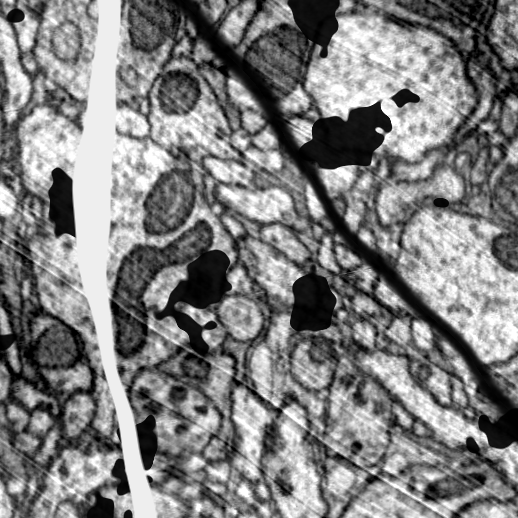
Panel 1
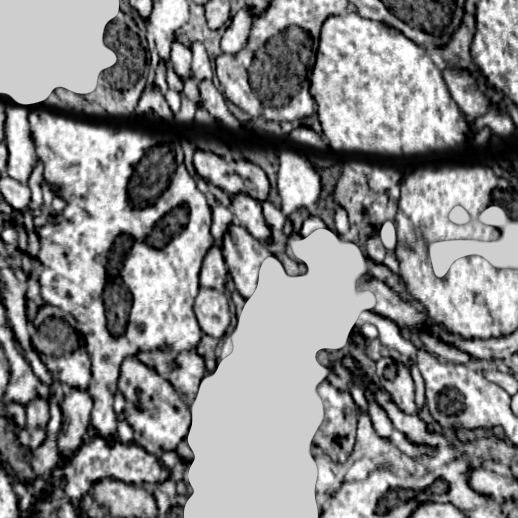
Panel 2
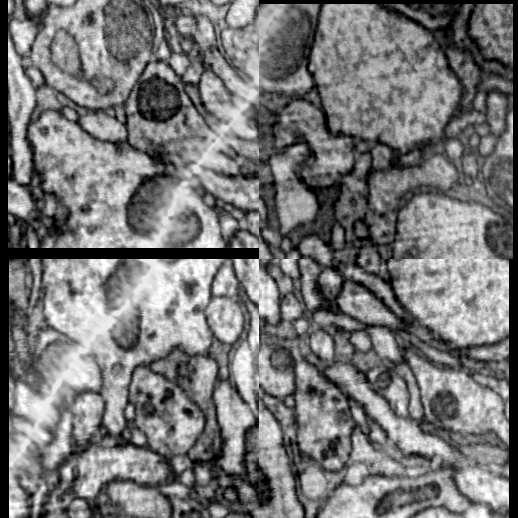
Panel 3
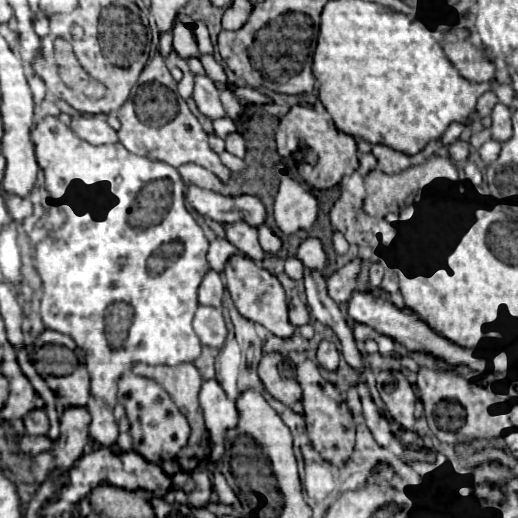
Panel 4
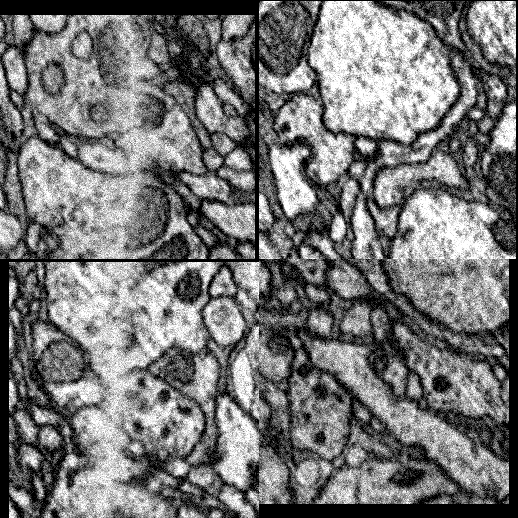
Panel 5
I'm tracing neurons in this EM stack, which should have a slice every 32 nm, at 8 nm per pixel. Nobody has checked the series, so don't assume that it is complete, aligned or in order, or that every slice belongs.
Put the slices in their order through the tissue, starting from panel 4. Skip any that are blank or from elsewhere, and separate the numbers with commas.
4, 2, 3, 1, 5

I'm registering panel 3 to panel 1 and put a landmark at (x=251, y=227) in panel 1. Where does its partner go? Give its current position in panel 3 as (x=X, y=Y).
(x=240, y=217)

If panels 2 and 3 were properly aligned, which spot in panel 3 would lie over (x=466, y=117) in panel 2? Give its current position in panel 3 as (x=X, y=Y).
(x=466, y=82)

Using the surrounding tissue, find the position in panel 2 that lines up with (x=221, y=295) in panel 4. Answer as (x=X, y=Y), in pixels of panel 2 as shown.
(x=222, y=276)

